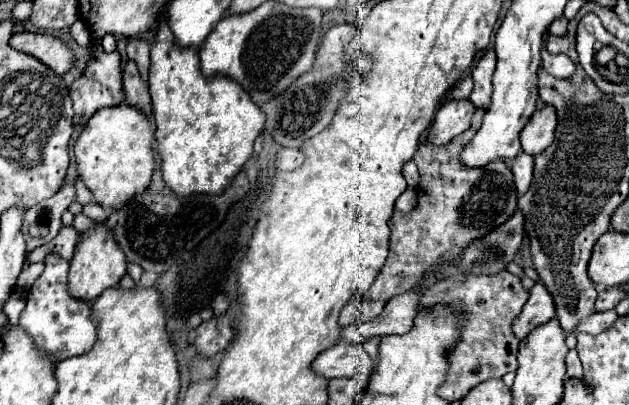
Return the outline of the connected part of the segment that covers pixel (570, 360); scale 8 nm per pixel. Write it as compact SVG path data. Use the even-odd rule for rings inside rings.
M570 350L568 352L566 366L568 366L568 372L566 372L568 378L580 378L582 376L582 364L580 364L580 358L578 358L578 352L576 350Z

